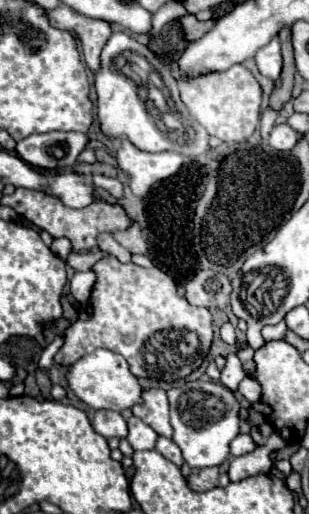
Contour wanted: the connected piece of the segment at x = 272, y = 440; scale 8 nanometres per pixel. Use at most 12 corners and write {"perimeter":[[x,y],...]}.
{"perimeter":[[272,432],[264,446],[250,454],[232,458],[230,482],[254,474],[268,474],[268,456],[286,446],[286,440]]}

